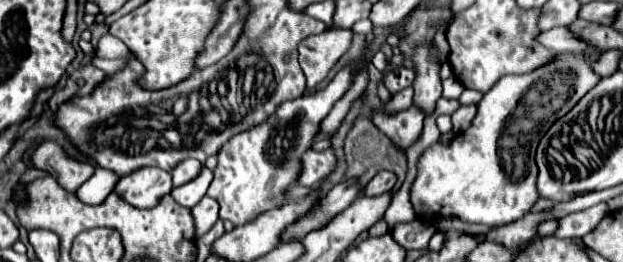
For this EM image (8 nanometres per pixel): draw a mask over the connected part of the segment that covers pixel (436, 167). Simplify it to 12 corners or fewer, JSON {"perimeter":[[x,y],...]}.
{"perimeter":[[585,57],[501,77],[431,145],[415,215],[487,227],[539,199],[535,149],[599,83]]}

